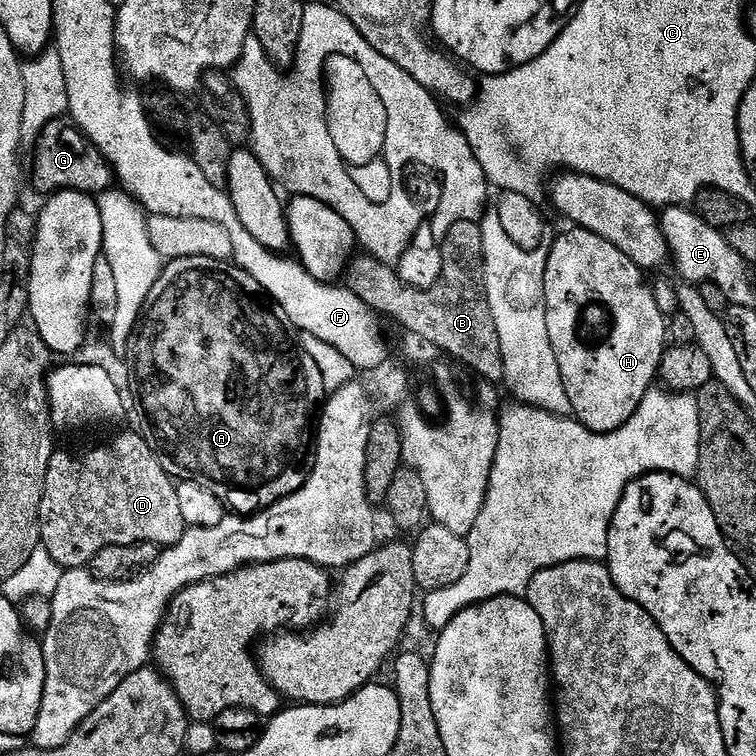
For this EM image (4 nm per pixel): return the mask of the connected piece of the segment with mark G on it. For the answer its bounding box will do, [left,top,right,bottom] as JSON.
[31,122,114,194]

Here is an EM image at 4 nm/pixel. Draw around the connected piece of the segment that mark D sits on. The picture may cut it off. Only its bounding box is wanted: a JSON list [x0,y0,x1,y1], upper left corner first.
[38,435,186,562]

